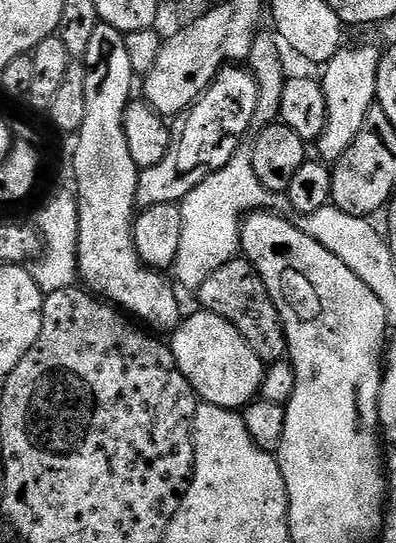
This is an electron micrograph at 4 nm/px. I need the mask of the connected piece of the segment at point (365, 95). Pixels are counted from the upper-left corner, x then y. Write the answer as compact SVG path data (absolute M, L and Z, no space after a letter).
M344 46L328 61L321 71L321 82L325 93L327 120L325 129L319 135L317 146L318 158L323 161L340 159L353 145L357 132L365 122L365 113L376 106L375 86L377 85L377 69L379 68L380 48Z

